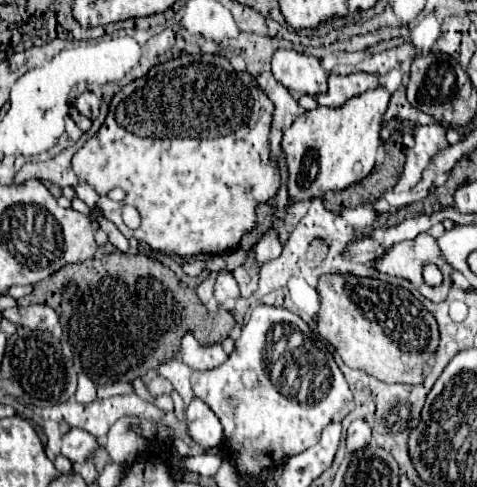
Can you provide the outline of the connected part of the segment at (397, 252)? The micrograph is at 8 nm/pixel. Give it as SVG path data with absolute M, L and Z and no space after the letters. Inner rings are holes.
M419 234L415 240L409 240L409 242L399 242L399 244L393 244L383 256L379 256L375 260L375 270L381 272L381 274L389 274L389 276L395 276L395 278L405 278L409 280L425 298L429 298L431 302L443 302L447 298L447 292L451 288L451 276L453 276L453 268L451 264L445 262L439 246L437 246L437 240L429 234ZM427 262L435 262L435 264L441 264L441 272L443 272L443 284L439 288L429 288L425 282L423 282L423 276L421 276L421 270Z

